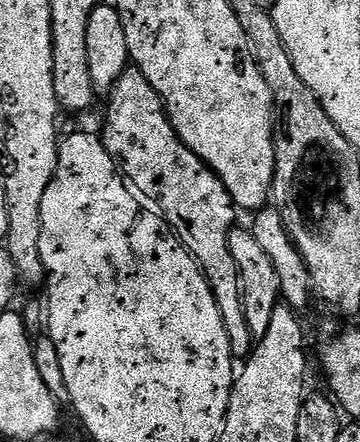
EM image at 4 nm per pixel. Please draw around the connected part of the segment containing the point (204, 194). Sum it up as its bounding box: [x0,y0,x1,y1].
[102,64,254,359]

